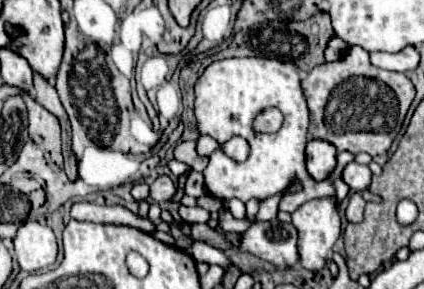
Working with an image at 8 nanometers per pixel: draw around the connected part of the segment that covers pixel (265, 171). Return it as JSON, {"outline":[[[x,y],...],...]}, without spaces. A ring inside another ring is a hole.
{"outline":[[[224,58],[212,62],[202,72],[194,84],[194,116],[198,132],[212,136],[220,144],[232,136],[242,136],[250,142],[250,156],[246,162],[234,162],[222,150],[214,150],[208,156],[208,166],[202,174],[210,196],[220,200],[238,198],[242,202],[252,198],[266,200],[276,192],[284,192],[288,182],[298,178],[304,190],[284,194],[280,202],[280,210],[292,214],[308,200],[330,198],[336,194],[332,178],[314,182],[314,178],[306,174],[304,148],[308,142],[310,120],[300,82],[300,70],[294,62],[278,62],[274,58]],[[268,106],[276,106],[284,114],[284,124],[276,134],[256,134],[252,130],[252,120]]]}

